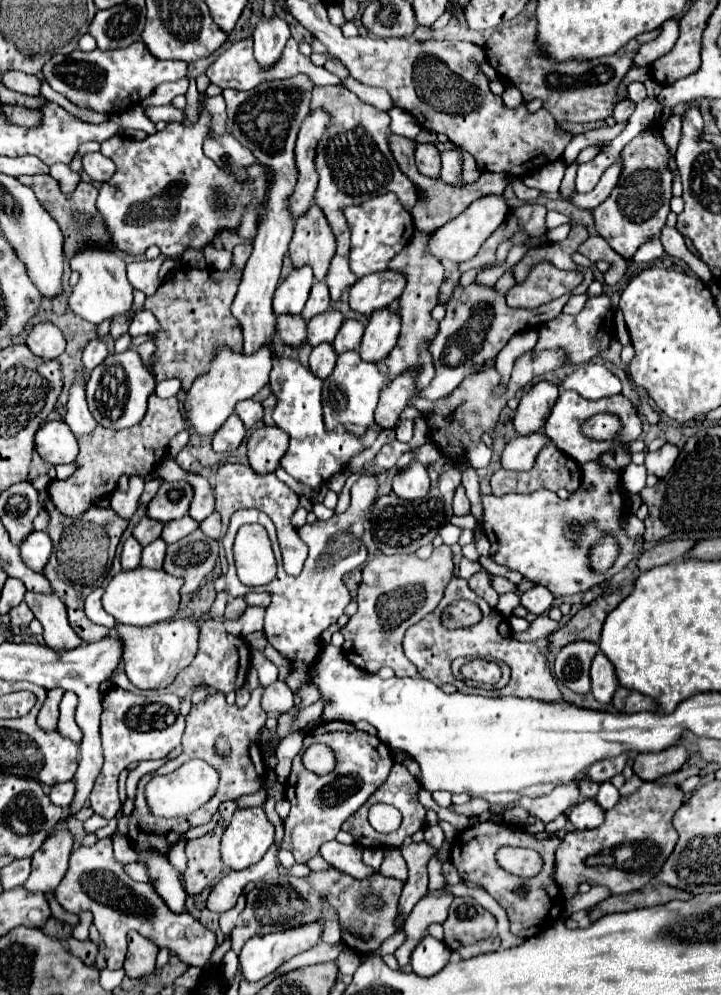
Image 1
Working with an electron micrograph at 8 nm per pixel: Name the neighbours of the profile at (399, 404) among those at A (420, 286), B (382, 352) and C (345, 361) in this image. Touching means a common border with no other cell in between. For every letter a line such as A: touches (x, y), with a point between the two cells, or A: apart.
A: touches (401, 374)
B: apart
C: touches (377, 402)

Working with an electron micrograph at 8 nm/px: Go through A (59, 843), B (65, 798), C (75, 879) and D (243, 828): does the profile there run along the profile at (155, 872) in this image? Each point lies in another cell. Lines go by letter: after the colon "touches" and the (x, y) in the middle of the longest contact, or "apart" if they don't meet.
A: apart
B: apart
C: touches (164, 901)
D: apart

